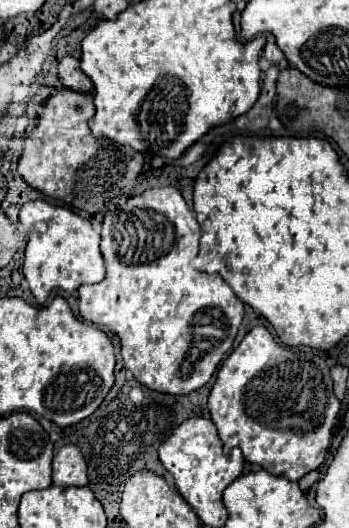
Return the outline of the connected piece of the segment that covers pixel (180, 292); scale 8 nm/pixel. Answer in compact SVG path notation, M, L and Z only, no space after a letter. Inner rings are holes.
M166 186L146 190L128 198L122 208L106 212L100 244L106 276L98 284L84 284L78 288L80 316L88 322L106 326L120 338L124 368L130 370L142 386L154 392L178 396L202 388L212 378L224 356L232 350L244 316L244 304L232 288L220 280L220 276L204 274L192 268L190 262L198 252L198 240L200 224L176 188Z

